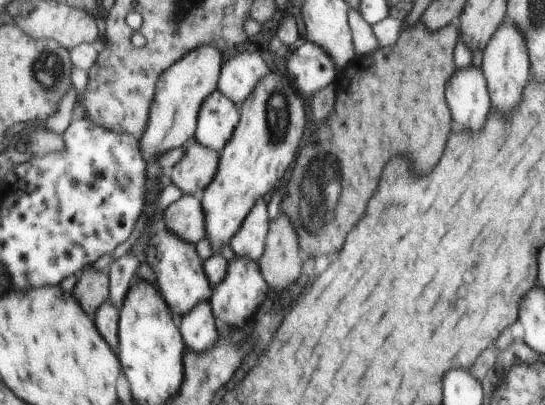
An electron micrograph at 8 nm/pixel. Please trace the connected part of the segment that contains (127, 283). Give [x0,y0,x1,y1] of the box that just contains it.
[110,253,142,310]

